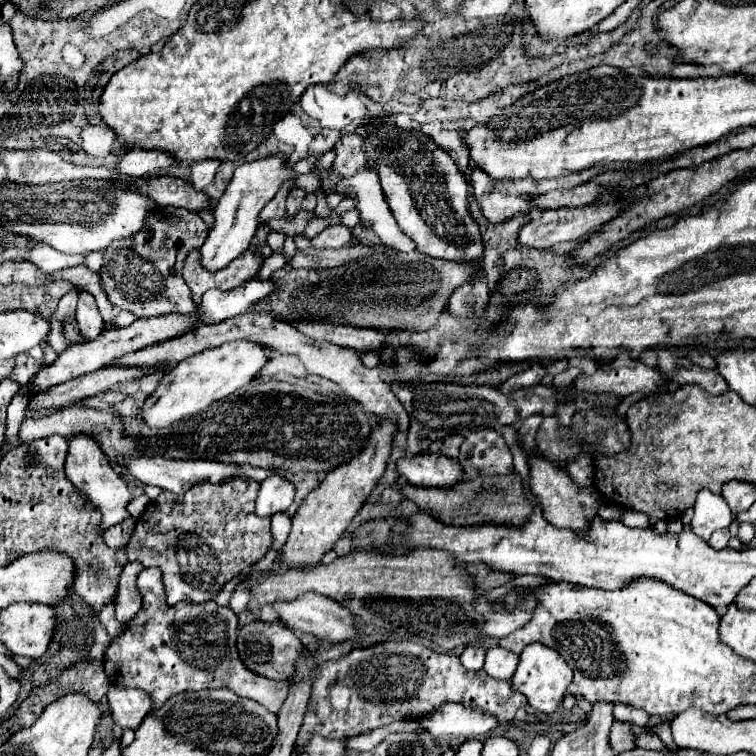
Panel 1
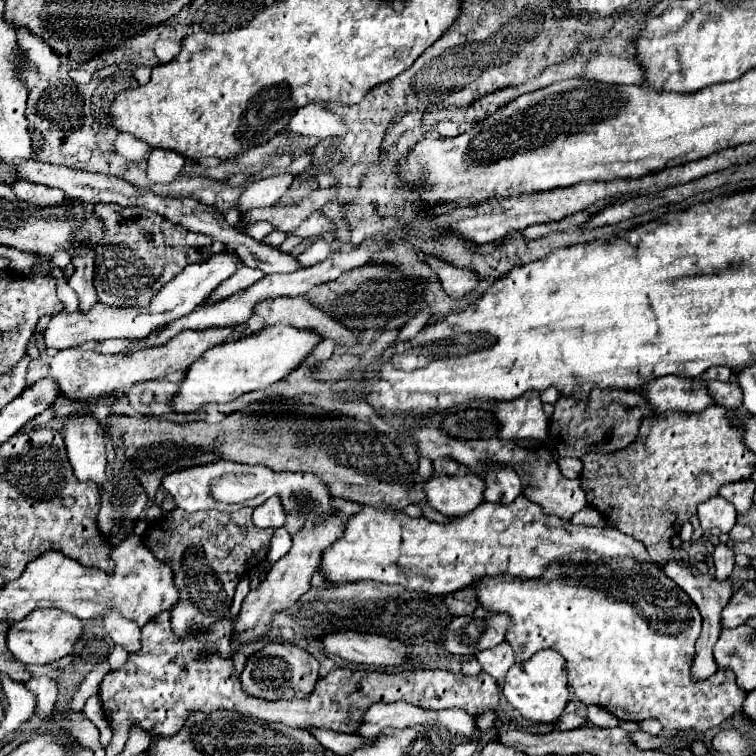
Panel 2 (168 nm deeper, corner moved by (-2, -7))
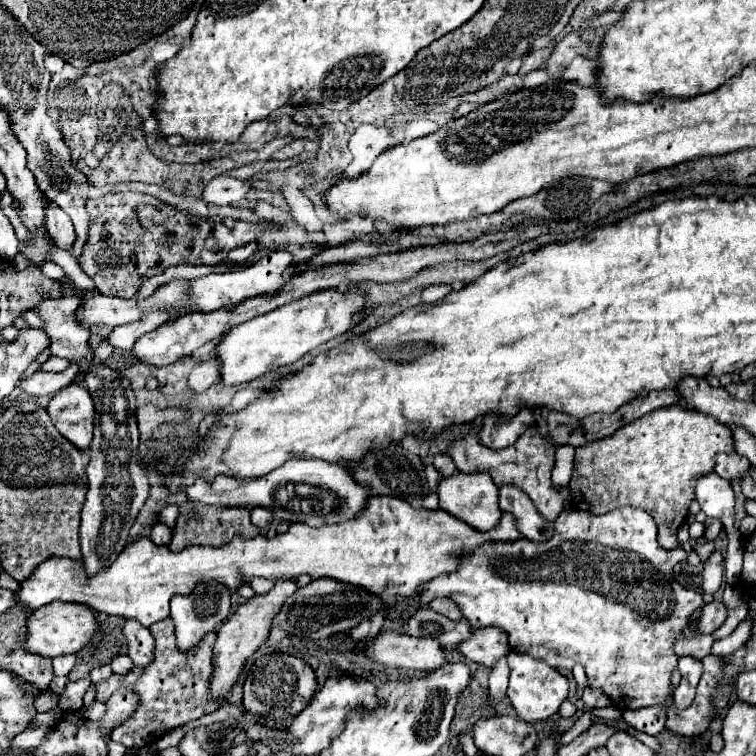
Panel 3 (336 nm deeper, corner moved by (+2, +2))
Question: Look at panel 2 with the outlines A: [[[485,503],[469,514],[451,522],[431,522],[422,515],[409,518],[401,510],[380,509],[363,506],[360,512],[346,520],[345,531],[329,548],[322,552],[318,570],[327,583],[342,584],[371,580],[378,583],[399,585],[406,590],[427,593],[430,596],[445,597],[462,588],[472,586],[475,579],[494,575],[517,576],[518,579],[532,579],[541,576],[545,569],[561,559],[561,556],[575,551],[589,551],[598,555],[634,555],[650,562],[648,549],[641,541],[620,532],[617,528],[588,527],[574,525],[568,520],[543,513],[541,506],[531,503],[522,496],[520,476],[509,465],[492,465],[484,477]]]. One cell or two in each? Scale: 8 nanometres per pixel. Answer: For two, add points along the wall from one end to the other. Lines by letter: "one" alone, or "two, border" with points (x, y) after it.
A: two, border (521, 495), (510, 504), (505, 505), (486, 501)

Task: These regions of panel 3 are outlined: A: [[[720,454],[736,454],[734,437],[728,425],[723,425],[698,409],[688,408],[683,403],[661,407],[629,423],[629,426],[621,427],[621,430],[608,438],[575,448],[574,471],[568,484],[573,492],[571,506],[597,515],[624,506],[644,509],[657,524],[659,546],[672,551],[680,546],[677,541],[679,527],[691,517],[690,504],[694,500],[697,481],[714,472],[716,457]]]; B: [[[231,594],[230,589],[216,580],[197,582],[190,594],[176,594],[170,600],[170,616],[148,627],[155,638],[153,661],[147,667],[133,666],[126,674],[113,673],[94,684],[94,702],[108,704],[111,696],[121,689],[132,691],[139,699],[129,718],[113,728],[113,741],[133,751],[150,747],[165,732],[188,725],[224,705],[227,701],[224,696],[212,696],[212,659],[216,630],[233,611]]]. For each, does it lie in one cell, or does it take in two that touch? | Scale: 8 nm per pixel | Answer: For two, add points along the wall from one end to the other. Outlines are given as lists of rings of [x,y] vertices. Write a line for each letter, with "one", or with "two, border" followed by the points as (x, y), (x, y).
A: one
B: two, border (170, 616), (175, 643), (180, 649), (194, 645), (209, 630), (215, 631)

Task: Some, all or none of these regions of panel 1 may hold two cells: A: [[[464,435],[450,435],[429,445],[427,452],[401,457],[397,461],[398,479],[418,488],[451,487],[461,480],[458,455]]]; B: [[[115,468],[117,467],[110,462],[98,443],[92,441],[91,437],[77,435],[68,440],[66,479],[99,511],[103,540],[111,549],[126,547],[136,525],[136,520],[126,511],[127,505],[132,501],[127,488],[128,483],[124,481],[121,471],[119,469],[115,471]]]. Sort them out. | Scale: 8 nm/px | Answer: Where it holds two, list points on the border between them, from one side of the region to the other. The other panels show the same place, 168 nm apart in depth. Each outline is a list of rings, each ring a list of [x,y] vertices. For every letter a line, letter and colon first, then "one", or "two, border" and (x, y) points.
A: two, border (427, 452), (438, 452), (441, 455), (457, 460)
B: two, border (129, 516), (109, 526), (102, 532)

